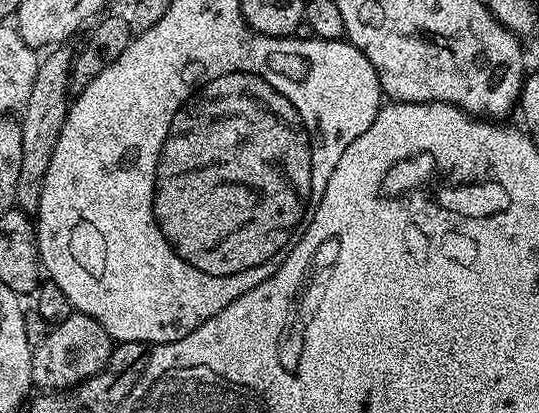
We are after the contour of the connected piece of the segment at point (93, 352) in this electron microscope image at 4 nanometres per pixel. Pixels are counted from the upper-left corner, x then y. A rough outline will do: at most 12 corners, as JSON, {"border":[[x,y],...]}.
{"border":[[73,314],[31,353],[39,390],[75,390],[109,362],[113,341]]}

